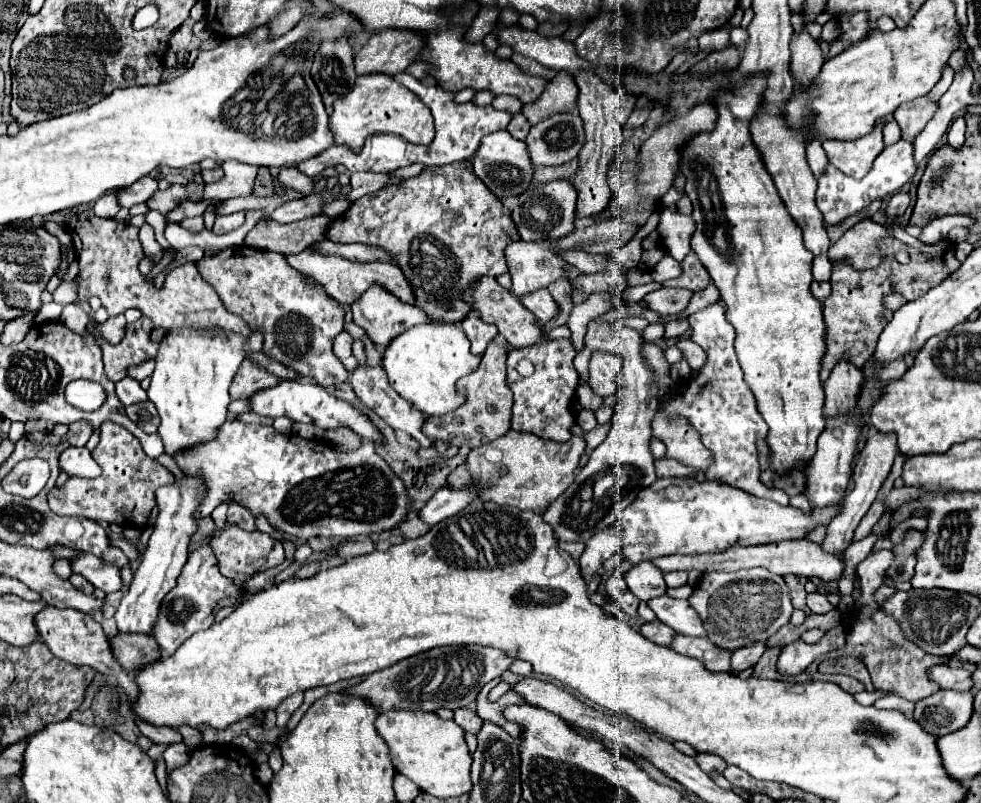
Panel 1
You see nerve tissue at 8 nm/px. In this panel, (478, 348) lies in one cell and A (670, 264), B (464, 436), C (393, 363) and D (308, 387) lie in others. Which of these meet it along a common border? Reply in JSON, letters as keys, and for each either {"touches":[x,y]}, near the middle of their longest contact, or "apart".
{"A":"apart","B":{"touches":[488,345]},"C":{"touches":[469,342]},"D":"apart"}

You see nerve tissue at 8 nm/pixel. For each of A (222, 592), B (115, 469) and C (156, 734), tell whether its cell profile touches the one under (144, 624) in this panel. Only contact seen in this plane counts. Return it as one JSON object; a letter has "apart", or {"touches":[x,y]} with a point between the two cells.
{"A":{"touches":[168,592]},"B":{"touches":[158,487]},"C":"apart"}

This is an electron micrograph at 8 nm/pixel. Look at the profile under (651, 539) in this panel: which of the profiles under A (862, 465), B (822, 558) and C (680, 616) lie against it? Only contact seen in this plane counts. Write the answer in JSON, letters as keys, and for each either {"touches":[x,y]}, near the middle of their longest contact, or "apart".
{"A":{"touches":[834,515]},"B":{"touches":[726,549]},"C":"apart"}

